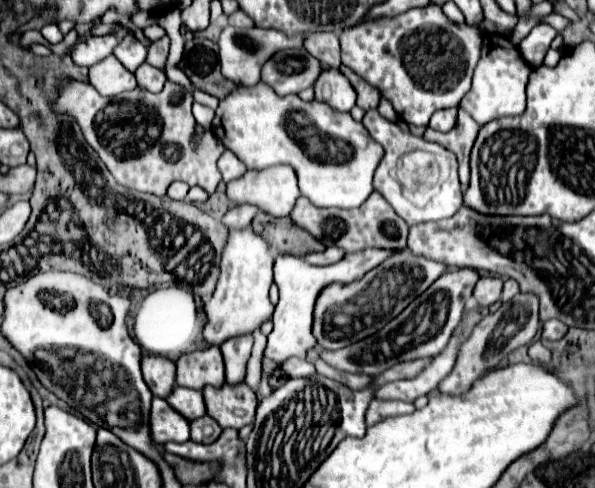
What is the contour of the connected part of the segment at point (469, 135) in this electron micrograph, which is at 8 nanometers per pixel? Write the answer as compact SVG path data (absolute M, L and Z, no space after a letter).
M458 112L458 124L450 130L450 132L436 132L432 128L426 128L424 138L426 140L436 140L440 146L452 150L458 158L458 174L460 174L460 182L462 182L462 190L468 188L468 180L470 180L470 150L472 144L476 140L476 134L480 130L480 124L476 124L466 112Z

